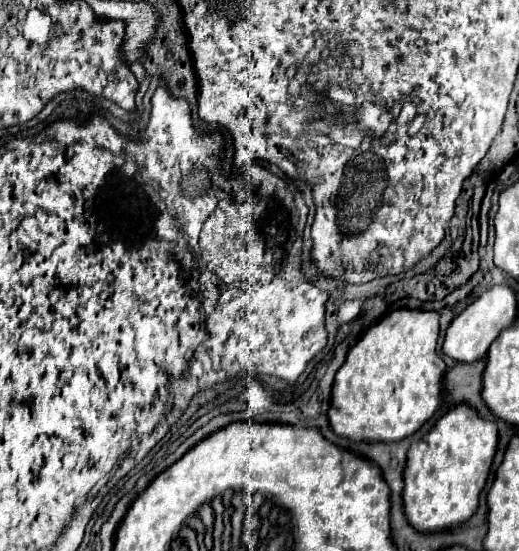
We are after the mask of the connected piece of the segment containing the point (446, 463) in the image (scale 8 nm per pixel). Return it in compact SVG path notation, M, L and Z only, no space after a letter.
M468 405L450 409L428 435L412 443L404 471L404 515L420 533L434 533L468 521L476 507L478 495L486 485L492 457L496 453L498 429L484 421Z

